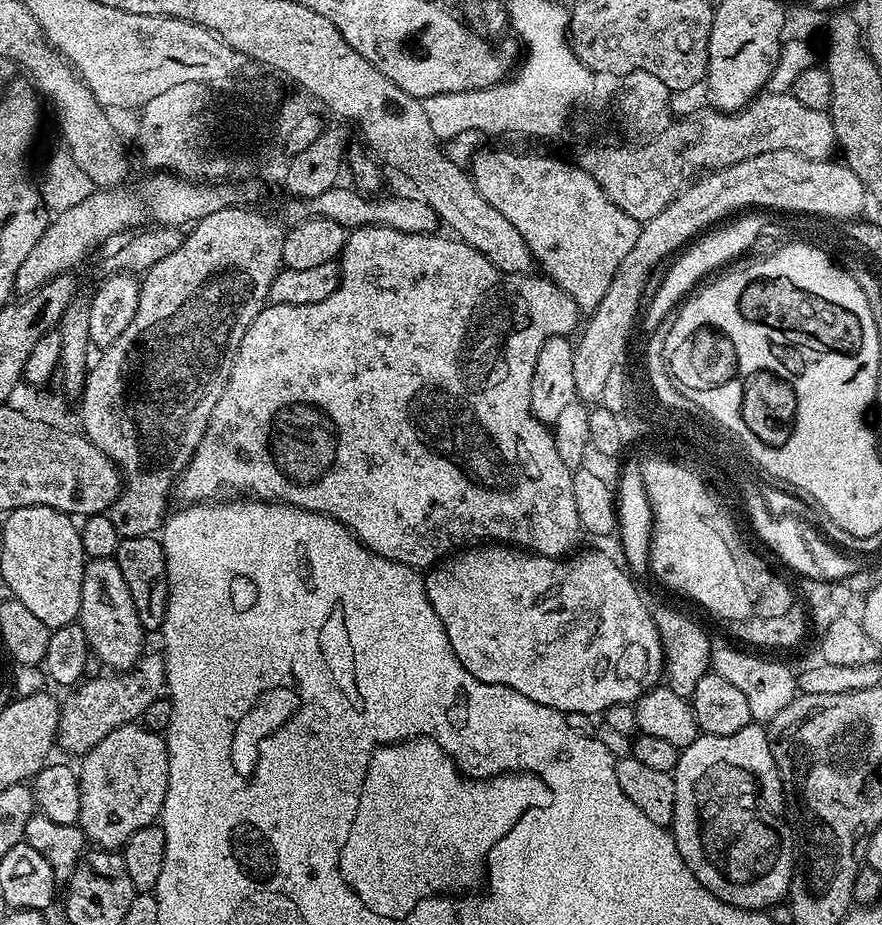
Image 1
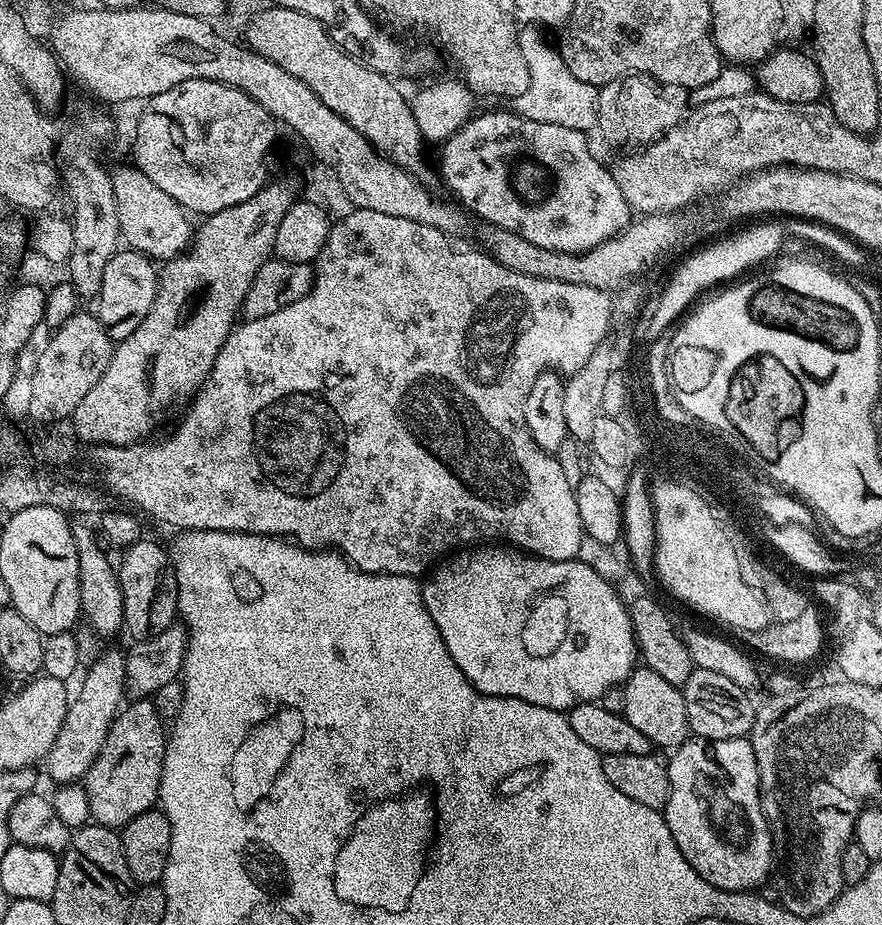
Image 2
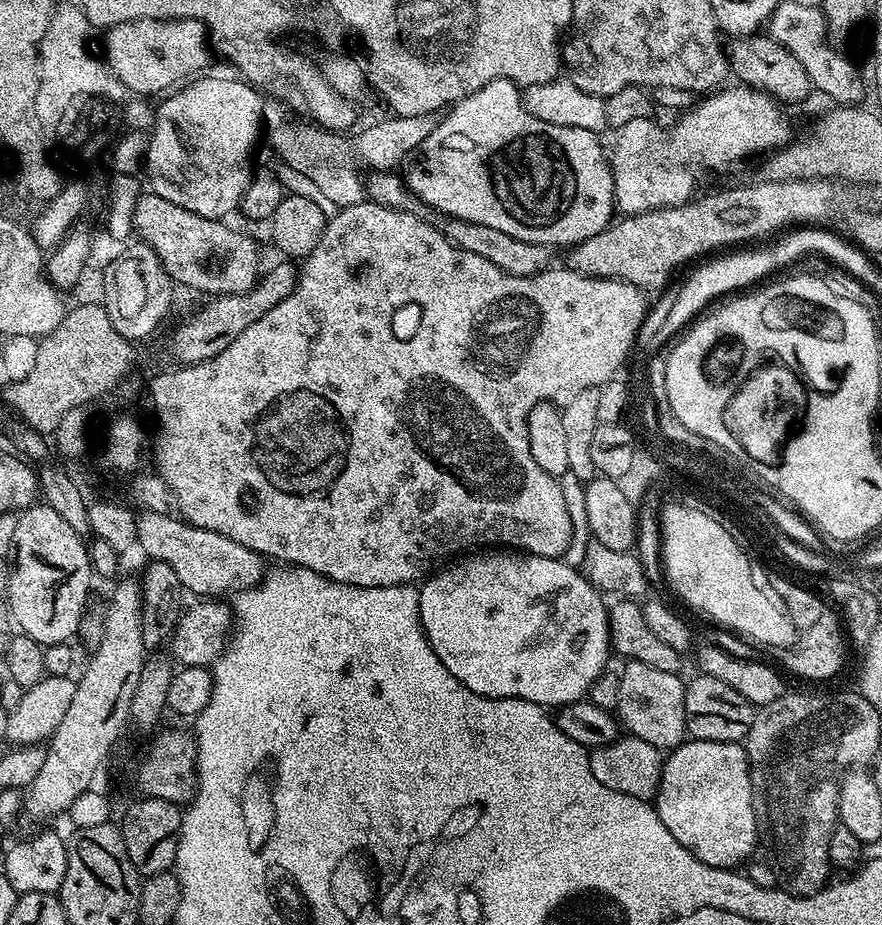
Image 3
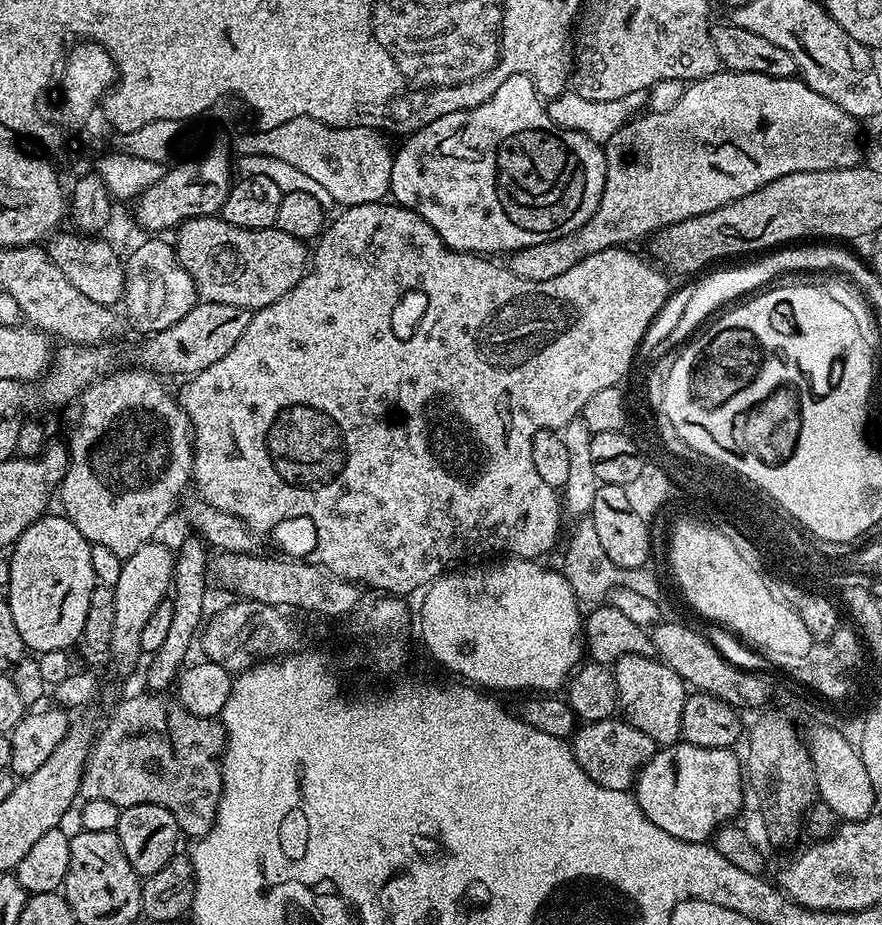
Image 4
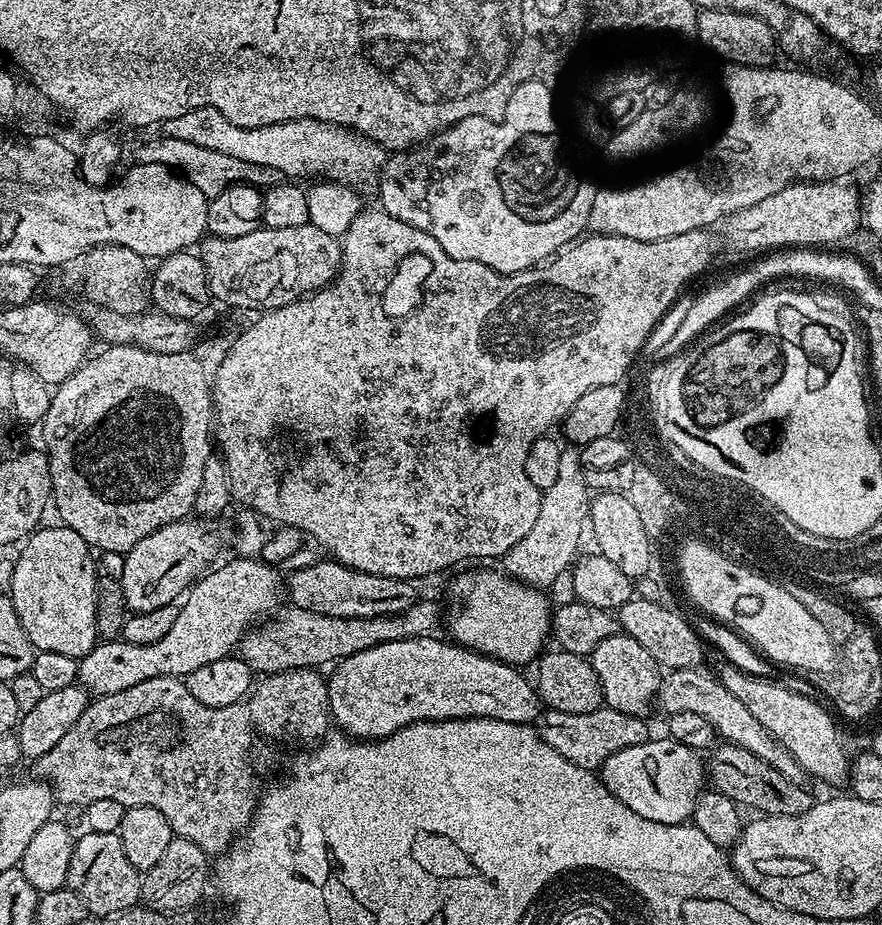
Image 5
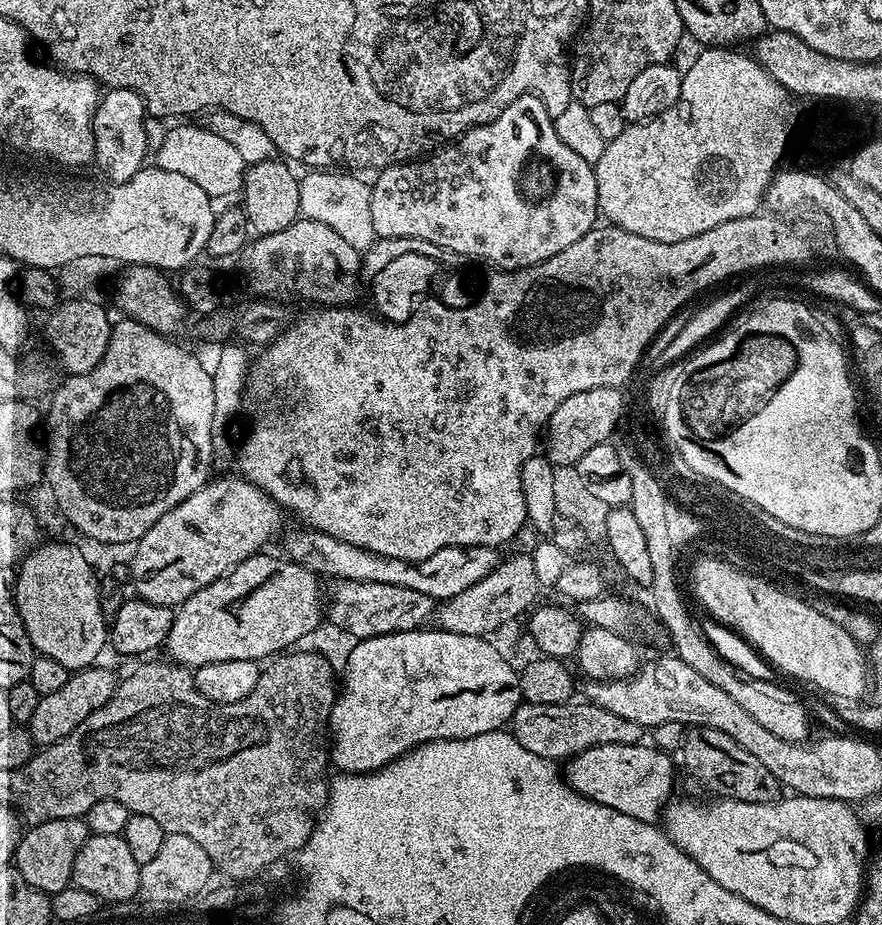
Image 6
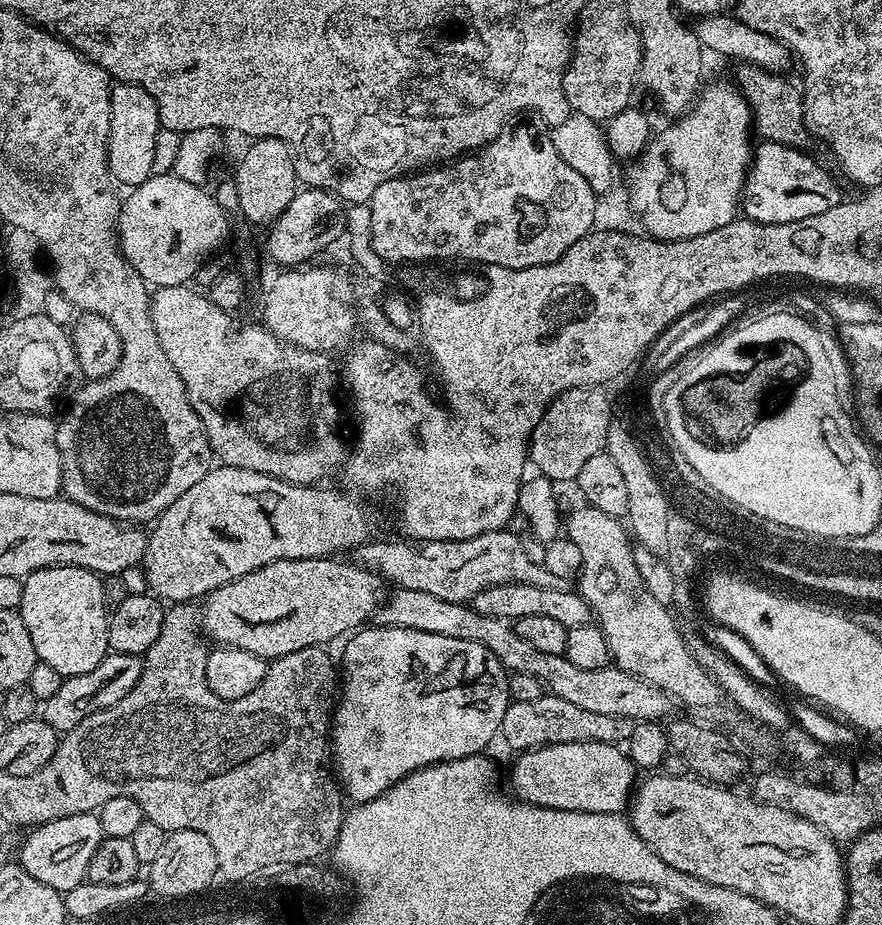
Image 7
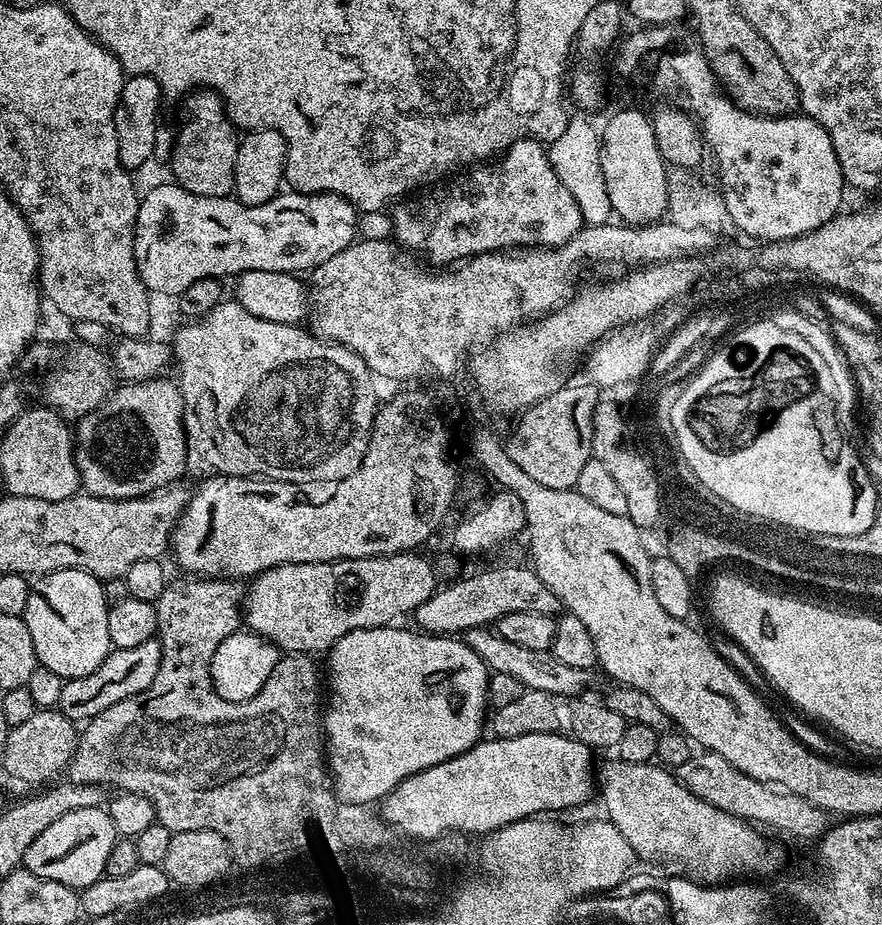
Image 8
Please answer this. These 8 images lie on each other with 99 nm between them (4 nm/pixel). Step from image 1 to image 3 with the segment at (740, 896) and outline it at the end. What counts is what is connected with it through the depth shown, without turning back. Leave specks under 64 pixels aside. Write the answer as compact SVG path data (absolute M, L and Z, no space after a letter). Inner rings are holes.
M689 739L680 747L671 749L660 770L660 788L656 791L654 807L658 818L662 818L662 826L666 826L666 830L670 830L670 834L674 834L680 845L694 854L694 858L706 862L706 866L739 869L740 863L750 859L752 851L758 848L748 754L739 743Z

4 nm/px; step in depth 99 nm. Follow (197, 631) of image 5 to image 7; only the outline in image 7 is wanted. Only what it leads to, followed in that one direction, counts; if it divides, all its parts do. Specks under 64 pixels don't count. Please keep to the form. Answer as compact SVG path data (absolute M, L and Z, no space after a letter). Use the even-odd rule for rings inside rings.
M344 558L279 560L215 588L203 597L198 615L203 635L213 645L250 650L250 654L258 654L271 662L280 656L294 654L294 650L331 645L331 640L367 625L385 599L384 587L385 581L375 572L357 562L347 564Z

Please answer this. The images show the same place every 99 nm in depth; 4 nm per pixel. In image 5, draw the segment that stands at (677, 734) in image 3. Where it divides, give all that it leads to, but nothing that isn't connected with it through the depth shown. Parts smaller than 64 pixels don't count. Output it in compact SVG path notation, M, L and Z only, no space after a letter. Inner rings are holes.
M623 634L611 636L592 651L590 661L601 682L604 704L607 707L631 716L649 715L648 711L652 704L654 708L660 695L662 669L640 643Z

